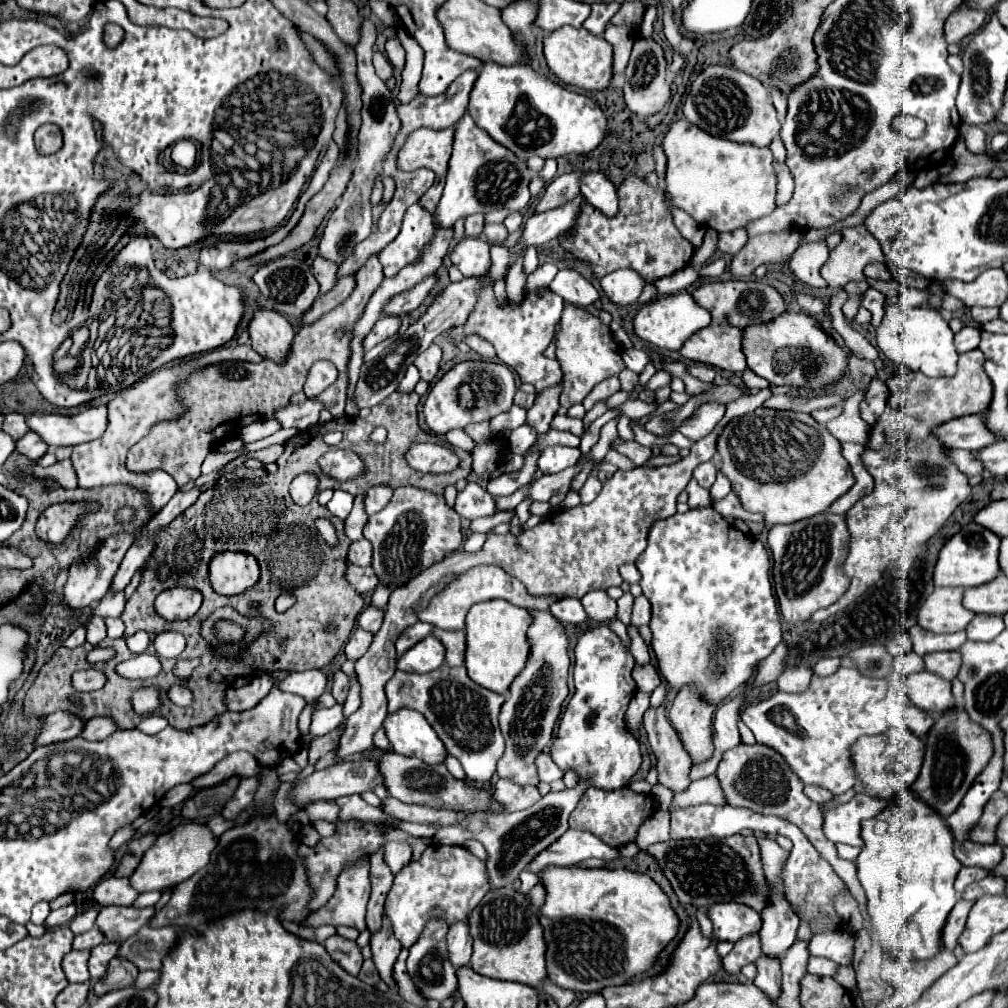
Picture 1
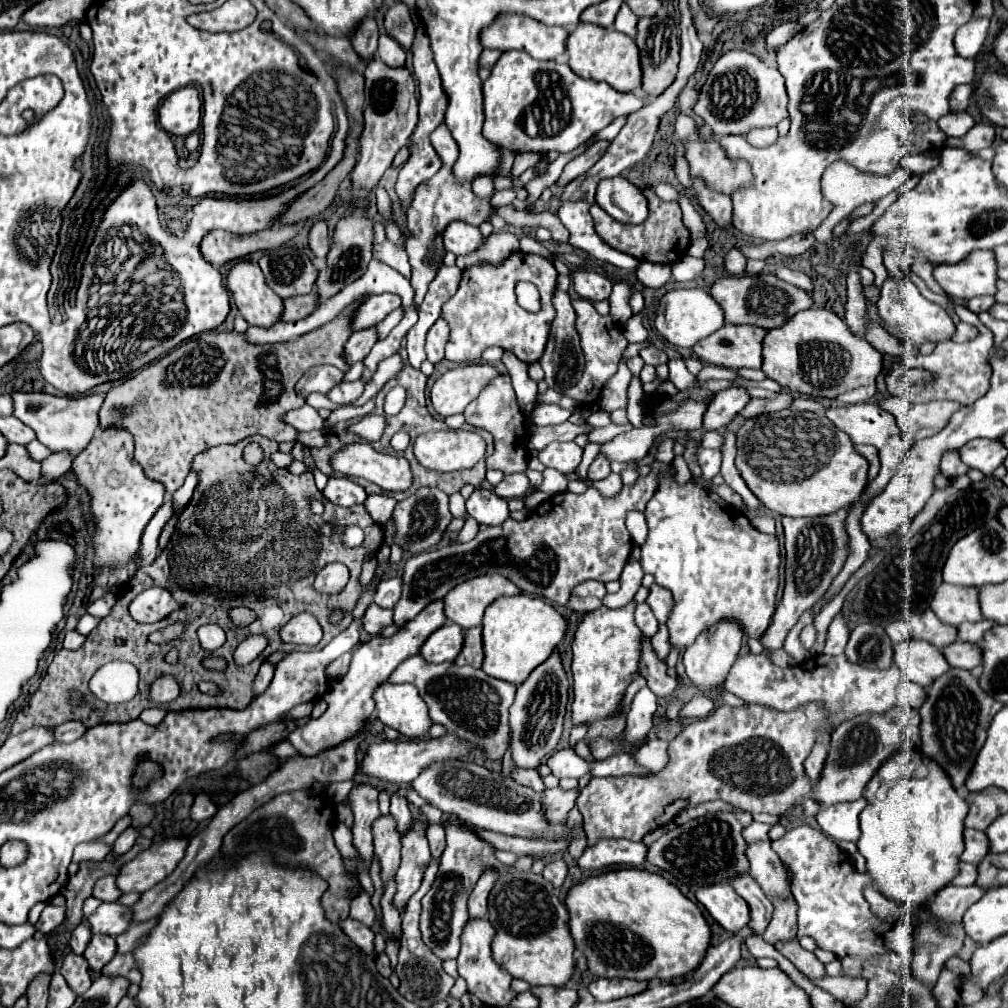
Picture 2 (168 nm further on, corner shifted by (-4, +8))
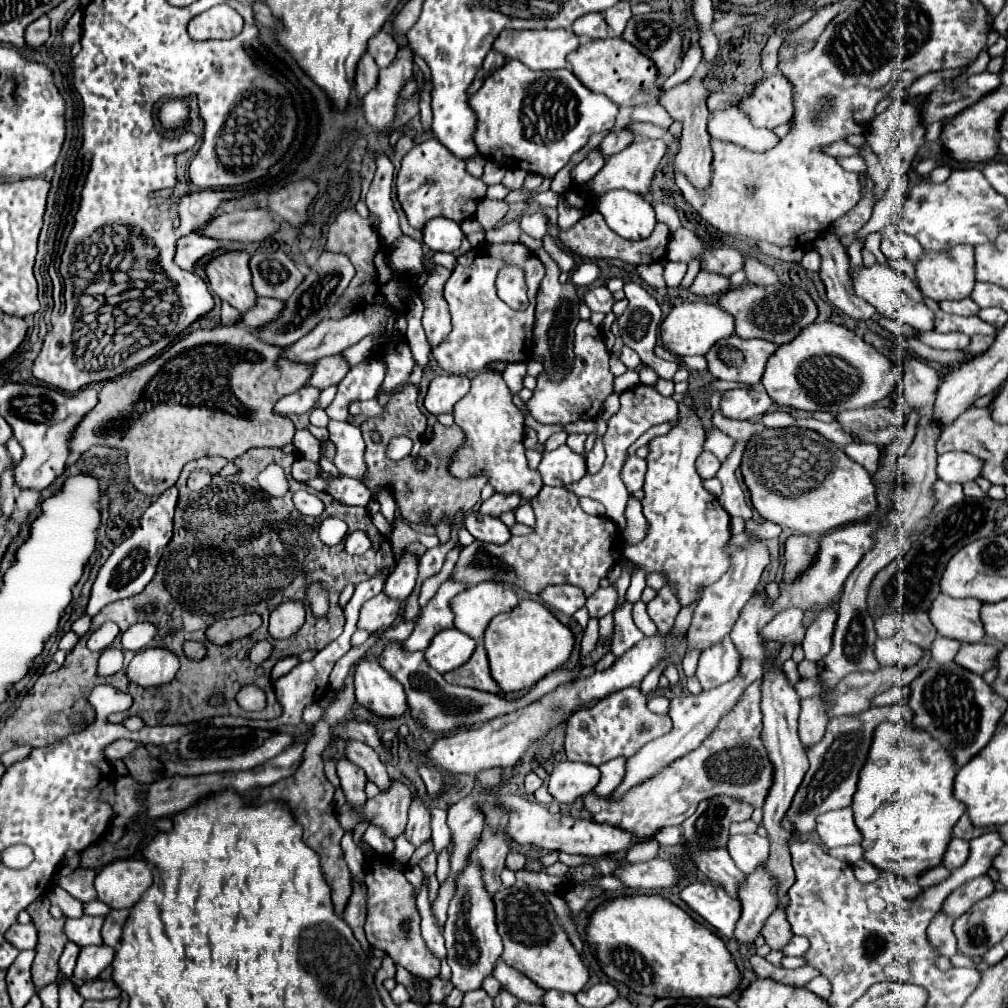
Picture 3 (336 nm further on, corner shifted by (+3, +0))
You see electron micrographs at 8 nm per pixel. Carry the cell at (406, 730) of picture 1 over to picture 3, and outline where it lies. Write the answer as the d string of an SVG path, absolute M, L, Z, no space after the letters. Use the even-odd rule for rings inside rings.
M365 655L357 661L353 685L357 701L381 717L395 719L407 709L403 685L383 671L373 655Z

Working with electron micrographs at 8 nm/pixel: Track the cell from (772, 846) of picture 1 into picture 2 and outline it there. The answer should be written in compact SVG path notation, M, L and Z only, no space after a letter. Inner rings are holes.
M752 823L750 827L746 827L744 829L744 839L750 843L756 843L756 841L770 841L770 837L768 837L768 831L770 831L770 825L766 825L766 823Z

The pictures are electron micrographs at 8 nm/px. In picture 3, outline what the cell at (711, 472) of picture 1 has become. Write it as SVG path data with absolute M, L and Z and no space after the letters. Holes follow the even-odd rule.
M703 451L699 455L699 459L697 459L697 471L699 471L701 479L715 477L717 471L719 471L719 467L721 467L721 461L713 453L709 453L709 451Z

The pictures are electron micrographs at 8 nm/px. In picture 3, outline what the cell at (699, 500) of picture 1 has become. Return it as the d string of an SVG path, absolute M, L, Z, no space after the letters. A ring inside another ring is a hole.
M731 389L721 397L719 411L731 419L757 419L771 409L771 397L761 389Z

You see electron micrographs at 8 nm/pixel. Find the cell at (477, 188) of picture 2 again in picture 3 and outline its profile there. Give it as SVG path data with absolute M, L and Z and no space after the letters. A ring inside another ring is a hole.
M475 155L475 157L471 157L471 159L465 159L465 165L467 165L465 169L467 169L467 173L471 173L473 177L481 177L485 163L487 163L487 159L485 159L483 155Z

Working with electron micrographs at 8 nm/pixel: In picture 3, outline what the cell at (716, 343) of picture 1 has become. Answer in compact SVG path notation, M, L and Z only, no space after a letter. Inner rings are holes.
M731 335L731 339L715 343L715 347L711 347L711 351L705 357L709 361L709 373L715 379L757 385L765 371L767 359L775 351L775 343L763 339L743 341L737 335Z

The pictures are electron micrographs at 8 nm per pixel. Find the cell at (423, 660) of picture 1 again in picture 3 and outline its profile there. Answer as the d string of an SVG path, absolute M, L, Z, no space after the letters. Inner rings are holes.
M451 627L451 629L439 631L433 637L431 645L425 651L425 657L427 657L427 663L443 675L467 663L473 651L475 651L475 639Z

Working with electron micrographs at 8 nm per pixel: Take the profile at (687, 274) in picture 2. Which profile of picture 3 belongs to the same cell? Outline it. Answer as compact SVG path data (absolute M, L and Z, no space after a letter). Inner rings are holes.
M649 263L649 265L639 265L637 275L651 287L665 287L663 281L663 267L659 263Z

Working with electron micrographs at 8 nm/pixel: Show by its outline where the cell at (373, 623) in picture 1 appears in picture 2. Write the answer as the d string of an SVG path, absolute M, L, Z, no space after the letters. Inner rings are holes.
M396 577L396 579L388 579L388 581L382 581L376 589L376 595L374 595L374 603L378 607L384 607L384 609L392 609L394 603L398 601L398 595L400 595L400 585L402 585L402 579Z

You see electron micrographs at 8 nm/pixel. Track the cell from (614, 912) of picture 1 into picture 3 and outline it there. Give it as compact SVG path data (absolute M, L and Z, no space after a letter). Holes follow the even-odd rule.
M637 895L637 897L617 897L605 901L589 919L587 925L587 941L595 949L599 965L603 971L621 983L625 983L631 991L659 997L727 997L741 983L741 971L735 965L733 955L727 951L723 939L715 935L711 929L699 925L673 905L671 901L659 895Z

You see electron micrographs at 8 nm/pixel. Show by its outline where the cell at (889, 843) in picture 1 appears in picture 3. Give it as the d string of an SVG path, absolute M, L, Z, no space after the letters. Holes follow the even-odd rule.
M881 721L873 731L873 743L851 805L863 835L865 859L883 873L909 879L919 871L927 871L927 867L941 865L939 859L943 859L943 849L951 841L953 825L965 813L963 803L953 797L955 775L957 765L951 751L925 729L915 727L911 721Z

